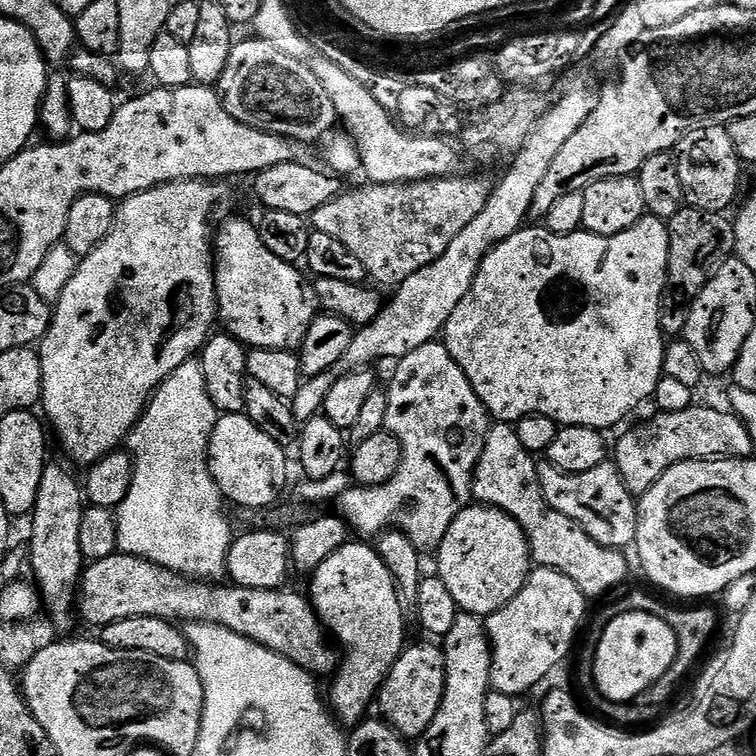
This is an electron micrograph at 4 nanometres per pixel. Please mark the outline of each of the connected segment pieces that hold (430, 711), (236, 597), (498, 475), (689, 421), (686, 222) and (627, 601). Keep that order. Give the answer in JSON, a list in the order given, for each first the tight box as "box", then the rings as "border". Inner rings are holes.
[{"box":[378,643,446,738],"border":[[[409,643],[404,653],[394,662],[390,674],[384,680],[378,697],[379,715],[394,731],[405,738],[419,738],[434,722],[438,706],[442,706],[442,694],[446,686],[446,662],[444,649],[439,643]]]},{"box":[78,554,334,678],"border":[[[117,554],[110,558],[93,560],[85,567],[78,593],[78,612],[79,615],[84,615],[85,622],[93,624],[93,629],[96,630],[105,628],[110,622],[122,622],[122,618],[142,618],[143,616],[173,622],[184,620],[183,622],[194,624],[217,624],[226,630],[234,630],[234,634],[242,634],[242,638],[250,638],[266,646],[266,650],[274,650],[274,654],[282,654],[282,658],[294,662],[317,678],[331,677],[334,665],[332,666],[333,645],[330,643],[329,633],[320,623],[316,611],[312,609],[311,599],[305,593],[303,596],[302,593],[291,592],[290,589],[291,587],[285,586],[270,590],[254,590],[229,586],[224,582],[193,580],[191,576],[172,572],[169,568],[163,568],[149,560]]]},{"box":[472,423,628,598],"border":[[[493,423],[488,429],[486,446],[482,446],[482,458],[478,458],[476,472],[472,475],[473,497],[481,505],[497,508],[514,517],[530,541],[533,561],[539,567],[553,568],[566,574],[566,578],[582,590],[585,598],[606,595],[627,578],[628,560],[624,557],[627,555],[621,549],[607,548],[594,542],[582,526],[548,505],[538,482],[537,463],[537,457],[522,446],[513,425]]]},{"box":[614,406,753,498],"border":[[[695,406],[677,412],[657,411],[653,420],[632,428],[620,441],[614,444],[614,463],[626,490],[639,498],[645,496],[670,470],[670,466],[683,460],[714,460],[717,458],[748,458],[753,455],[750,430],[733,412],[697,408]]]},{"box":[667,206,736,298],"border":[[[685,206],[667,220],[670,250],[668,251],[668,284],[695,298],[706,282],[724,263],[733,259],[736,251],[736,229],[733,221],[722,212],[707,212]],[[728,219],[728,220],[727,220]]]},{"box":[596,592,718,709],"border":[[[628,592],[625,596],[617,598],[613,604],[608,604],[596,616],[597,629],[603,630],[608,625],[608,621],[618,618],[627,612],[645,612],[646,614],[654,614],[654,618],[662,618],[662,622],[666,622],[673,630],[678,638],[678,654],[676,661],[670,666],[670,670],[666,674],[662,674],[662,678],[658,678],[658,682],[654,682],[654,686],[650,686],[638,698],[639,707],[659,709],[659,704],[664,704],[676,691],[680,688],[680,683],[684,680],[684,675],[691,670],[696,664],[696,659],[704,652],[704,647],[711,642],[712,636],[718,632],[718,612],[712,608],[679,608],[676,604],[667,604],[664,600],[659,600],[656,596],[651,596],[648,592]]]}]

